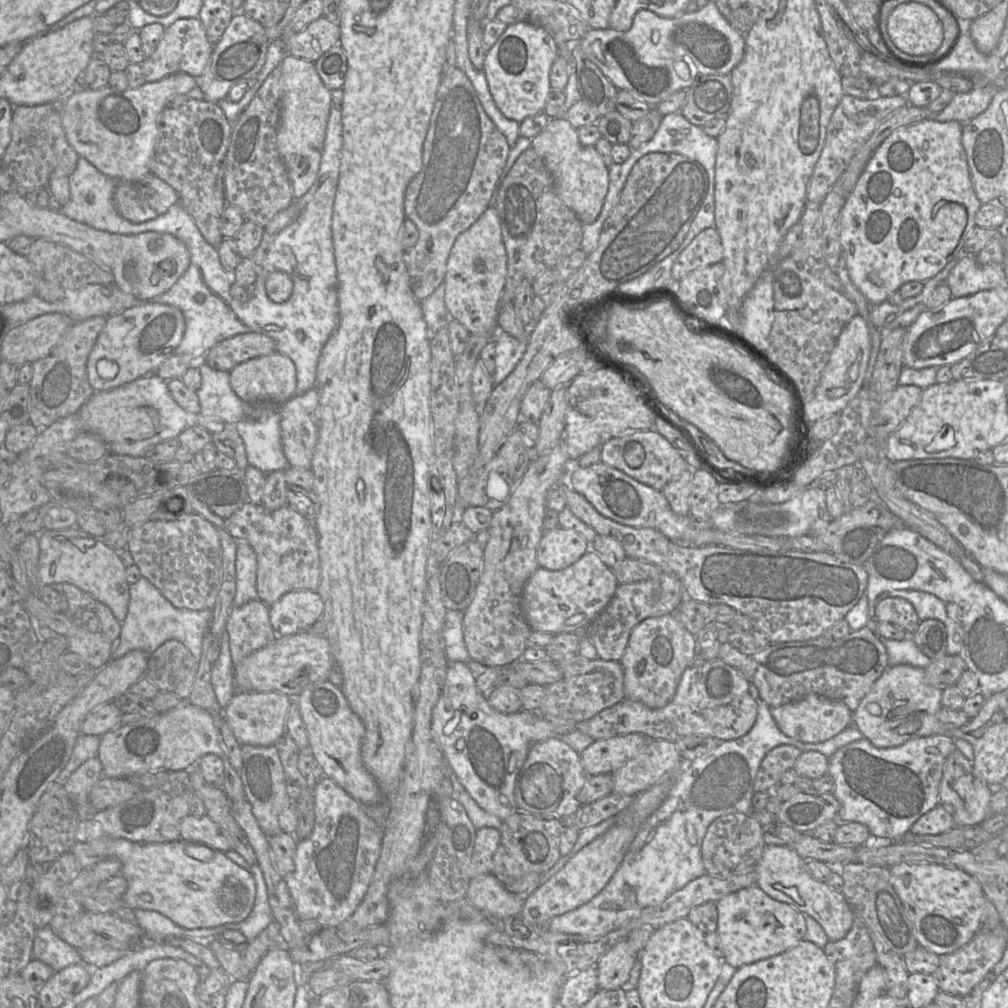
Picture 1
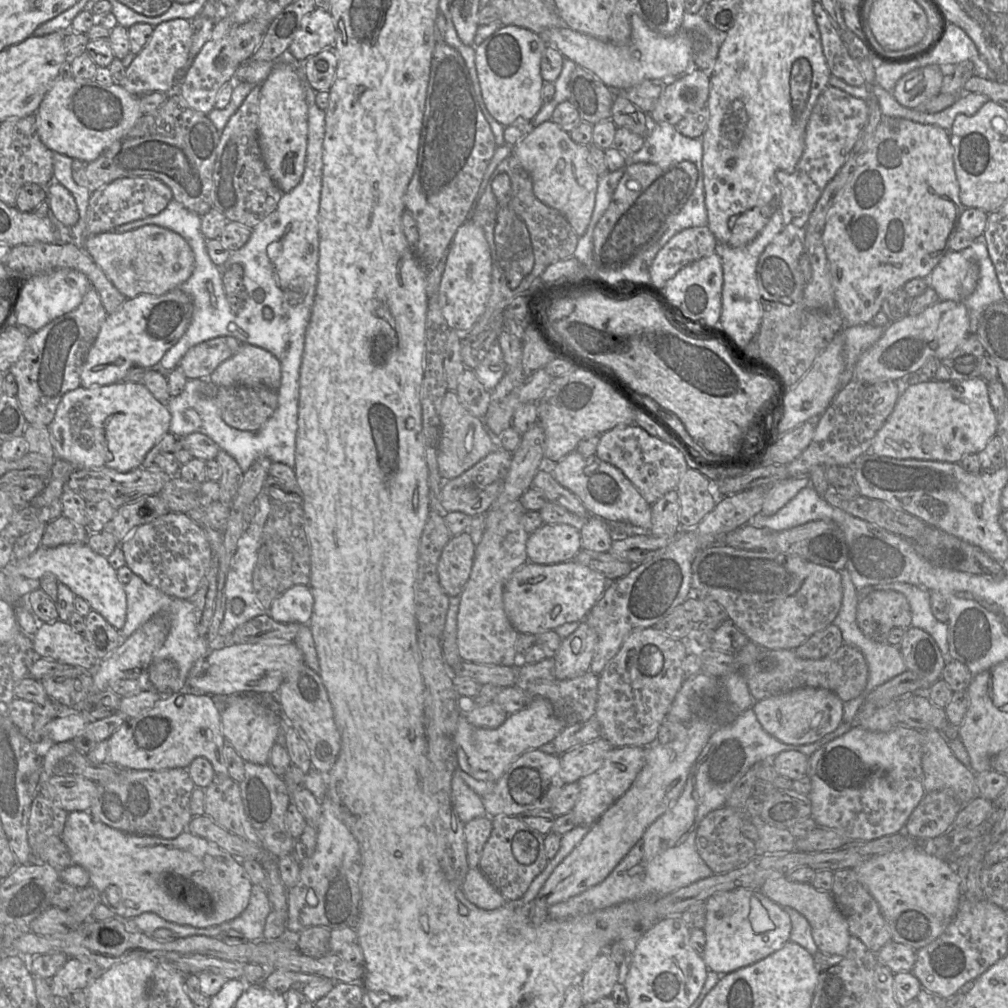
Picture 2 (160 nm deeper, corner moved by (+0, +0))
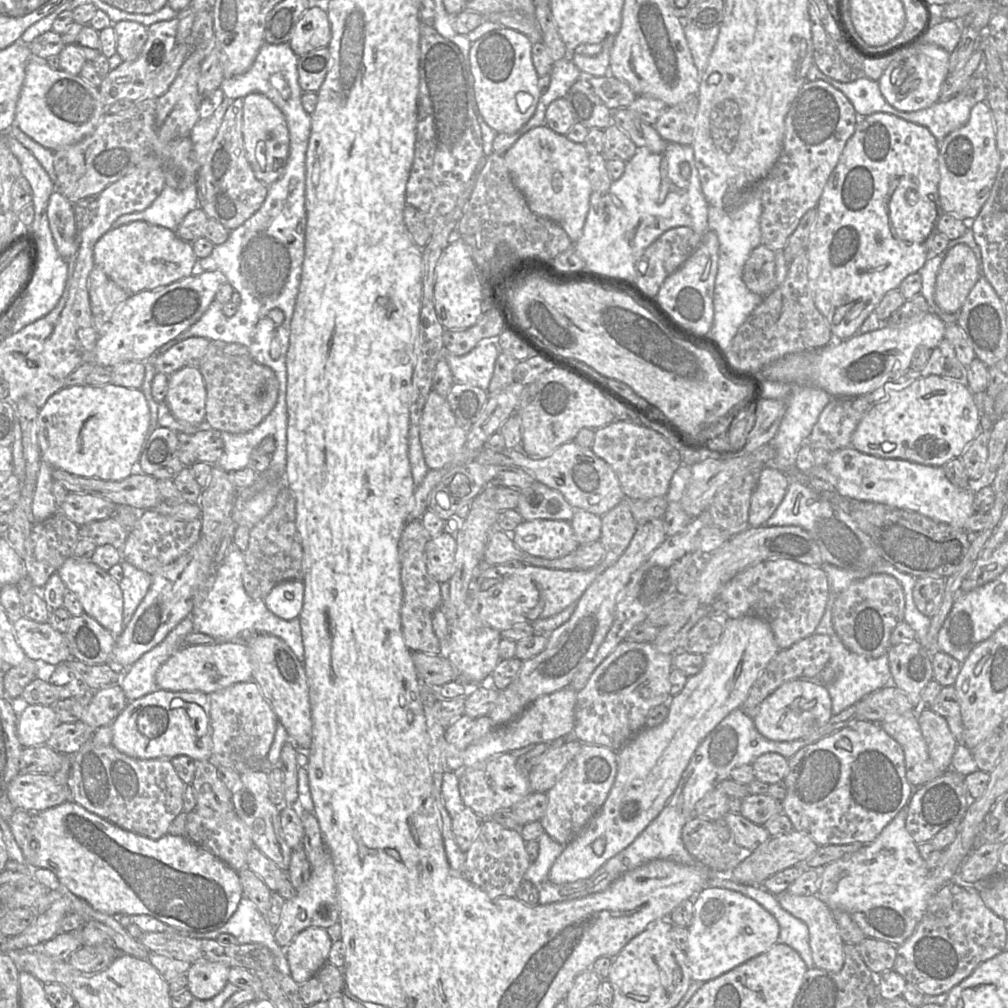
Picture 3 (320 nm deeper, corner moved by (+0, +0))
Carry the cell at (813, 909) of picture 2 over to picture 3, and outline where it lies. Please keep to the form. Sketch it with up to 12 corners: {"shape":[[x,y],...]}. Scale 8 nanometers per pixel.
{"shape":[[775,895],[803,921],[815,967],[838,972],[844,941],[817,895]]}

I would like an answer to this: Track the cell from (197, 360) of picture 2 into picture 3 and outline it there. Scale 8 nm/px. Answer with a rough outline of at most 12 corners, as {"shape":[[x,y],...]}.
{"shape":[[190,337],[153,358],[157,373],[198,368],[210,343]]}

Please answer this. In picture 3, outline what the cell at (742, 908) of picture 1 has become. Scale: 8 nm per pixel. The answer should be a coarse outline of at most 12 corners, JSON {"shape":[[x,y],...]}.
{"shape":[[737,891],[693,898],[685,950],[707,982],[779,941],[776,918]]}

